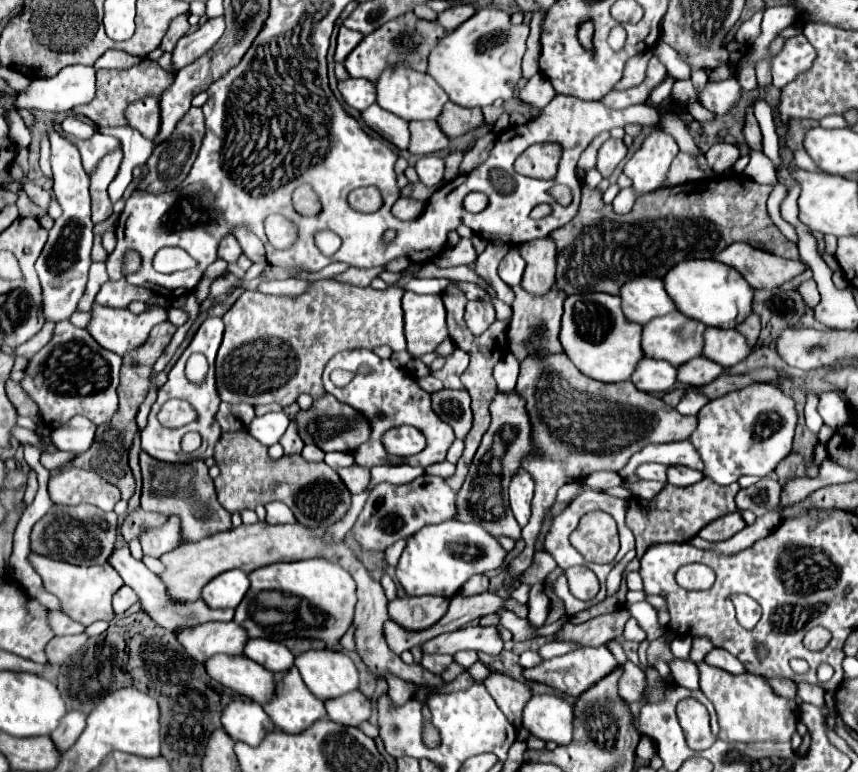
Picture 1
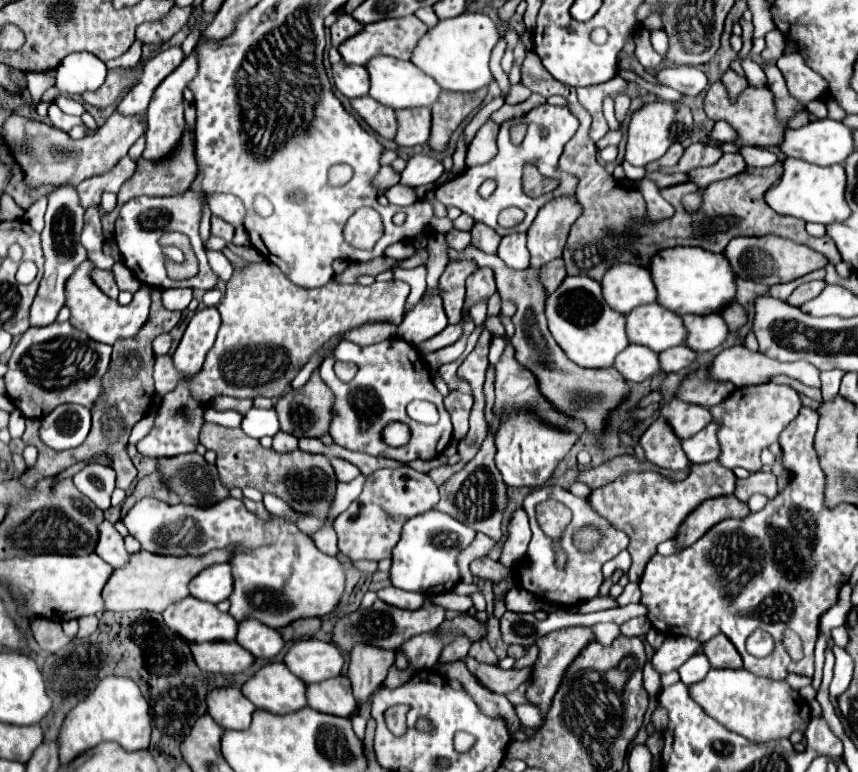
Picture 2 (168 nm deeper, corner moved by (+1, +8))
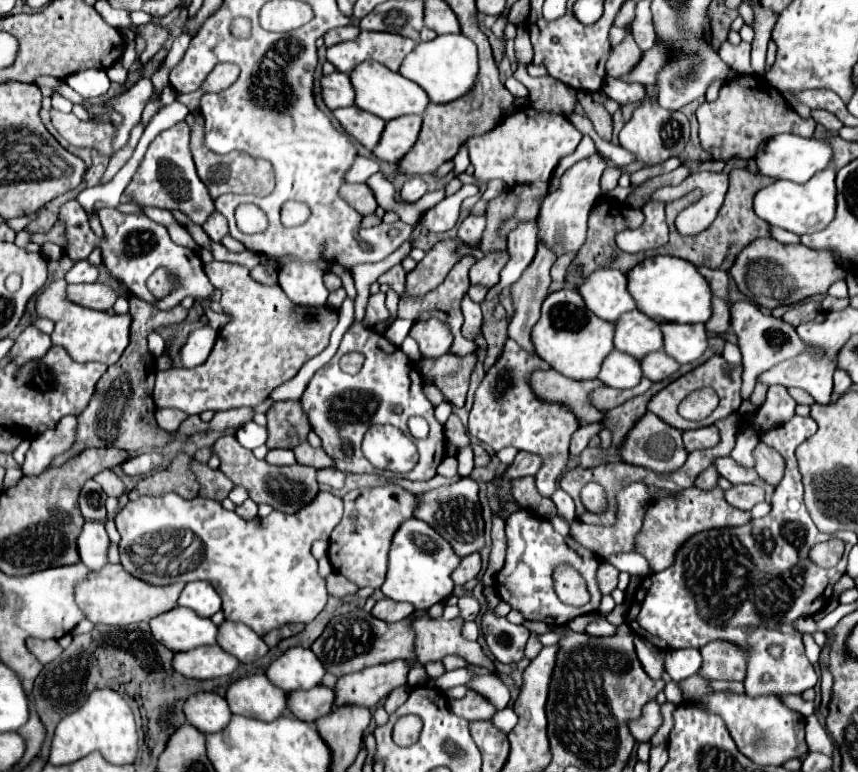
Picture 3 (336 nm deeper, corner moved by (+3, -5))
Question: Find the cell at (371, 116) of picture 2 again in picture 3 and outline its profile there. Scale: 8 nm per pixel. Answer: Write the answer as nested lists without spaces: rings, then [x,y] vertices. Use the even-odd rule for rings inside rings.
[[[356,105],[334,109],[332,115],[338,119],[342,129],[348,135],[352,135],[360,145],[364,145],[366,149],[372,151],[374,145],[378,145],[378,139],[382,135],[382,127],[386,125],[386,121],[382,121],[380,117],[366,113],[366,111],[358,109]]]

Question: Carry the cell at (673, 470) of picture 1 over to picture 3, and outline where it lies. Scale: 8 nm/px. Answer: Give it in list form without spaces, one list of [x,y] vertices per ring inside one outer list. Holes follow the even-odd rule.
[[[644,413],[636,423],[634,427],[626,433],[620,449],[618,449],[620,457],[626,461],[626,463],[632,463],[632,465],[642,465],[642,467],[648,467],[652,471],[658,471],[658,473],[670,473],[670,471],[676,471],[676,467],[682,467],[686,463],[686,455],[688,451],[684,449],[682,445],[682,433],[680,431],[674,431],[674,427],[662,423],[654,413]]]

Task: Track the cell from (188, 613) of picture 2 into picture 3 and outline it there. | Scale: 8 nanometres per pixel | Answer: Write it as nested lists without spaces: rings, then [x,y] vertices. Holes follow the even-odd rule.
[[[174,607],[164,615],[150,619],[154,639],[170,651],[186,651],[200,645],[214,645],[218,627],[204,617],[198,617],[186,607]]]

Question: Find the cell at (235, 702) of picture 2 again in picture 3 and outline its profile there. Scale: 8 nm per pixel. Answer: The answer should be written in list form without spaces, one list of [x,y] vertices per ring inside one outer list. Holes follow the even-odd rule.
[[[198,691],[190,695],[184,703],[184,715],[186,721],[202,733],[216,733],[222,731],[230,723],[230,709],[224,697],[218,693],[208,693],[208,691]]]

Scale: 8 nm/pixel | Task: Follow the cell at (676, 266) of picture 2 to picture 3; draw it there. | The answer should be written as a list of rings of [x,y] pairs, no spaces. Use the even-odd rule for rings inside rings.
[[[648,257],[626,273],[628,291],[638,309],[656,323],[704,323],[710,319],[712,289],[692,263],[678,257]]]

